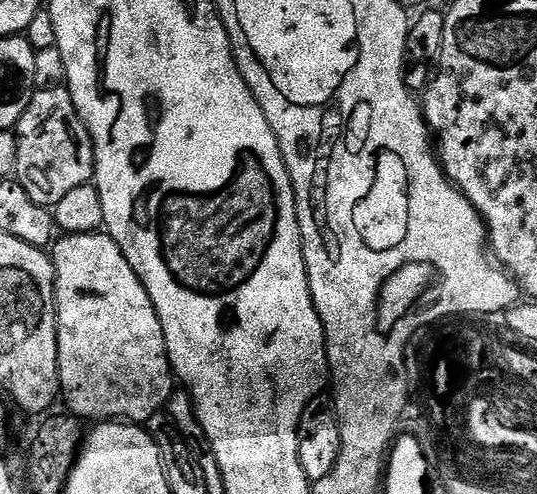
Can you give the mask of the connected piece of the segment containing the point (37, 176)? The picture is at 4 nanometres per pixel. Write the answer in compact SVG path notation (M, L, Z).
M65 85L35 89L24 116L16 127L16 180L36 200L36 204L52 208L68 192L87 185L94 177L94 141L72 104Z

